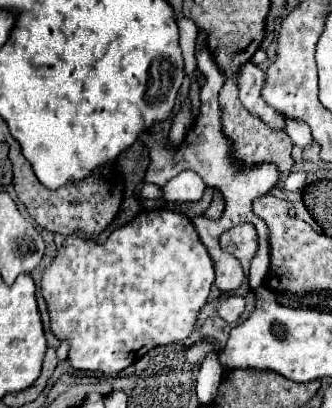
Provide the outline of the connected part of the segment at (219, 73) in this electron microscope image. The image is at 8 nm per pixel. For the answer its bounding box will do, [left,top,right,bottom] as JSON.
[143,50,279,292]

